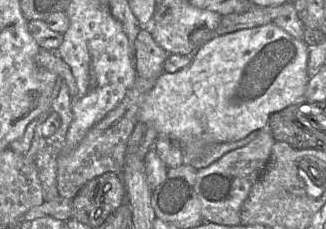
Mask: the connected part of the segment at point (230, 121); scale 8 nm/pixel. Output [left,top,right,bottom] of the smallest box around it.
[138,23,310,146]

